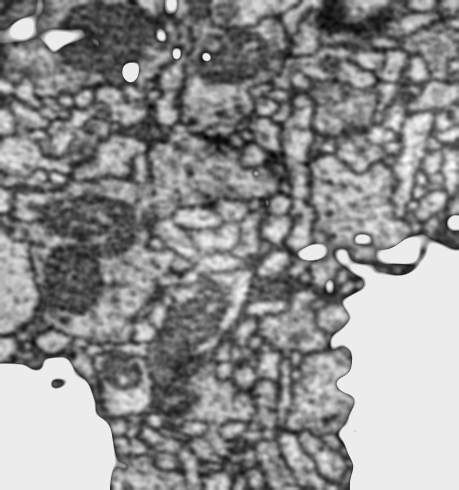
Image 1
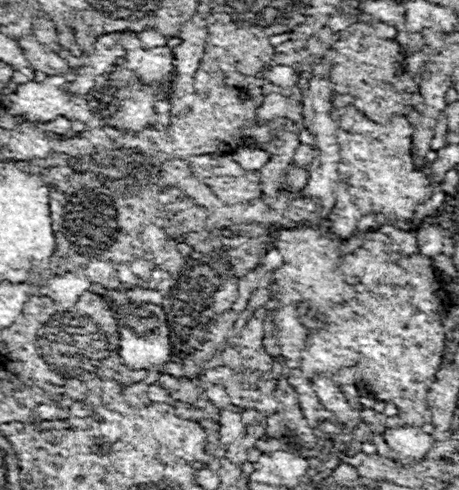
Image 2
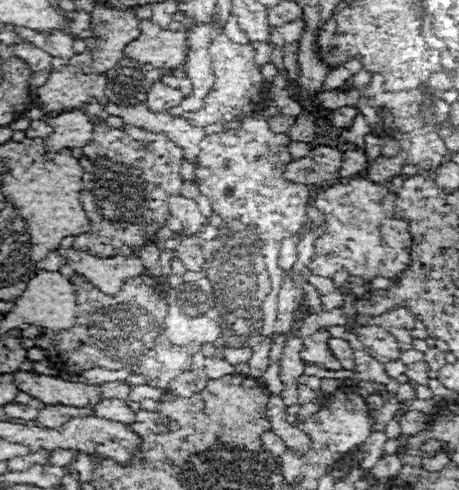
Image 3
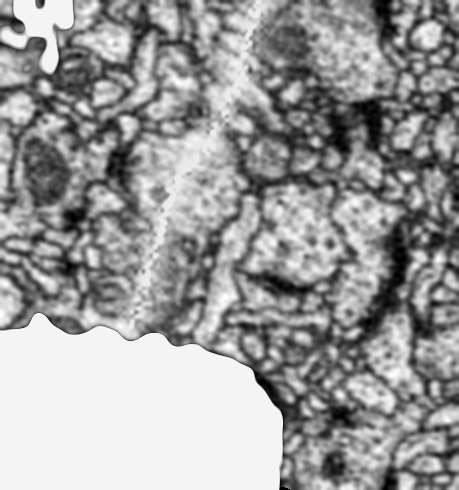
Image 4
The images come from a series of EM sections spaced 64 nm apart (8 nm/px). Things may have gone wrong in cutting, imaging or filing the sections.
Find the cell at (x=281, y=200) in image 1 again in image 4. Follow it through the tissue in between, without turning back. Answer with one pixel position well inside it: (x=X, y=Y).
(x=297, y=118)

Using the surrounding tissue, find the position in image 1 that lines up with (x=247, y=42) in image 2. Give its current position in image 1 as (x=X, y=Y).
(x=227, y=94)

